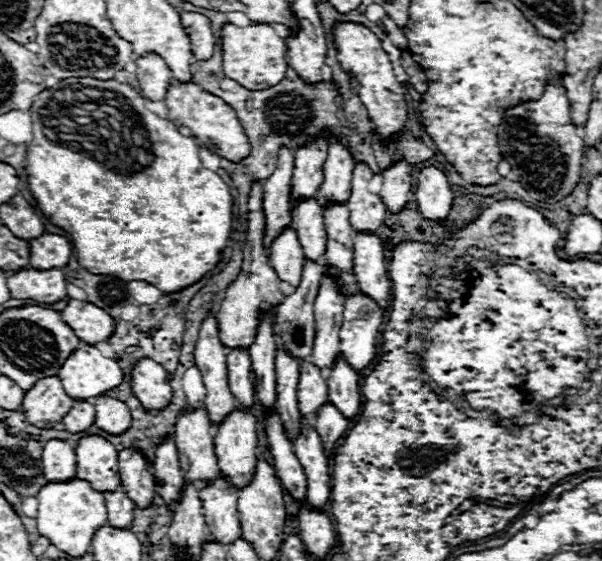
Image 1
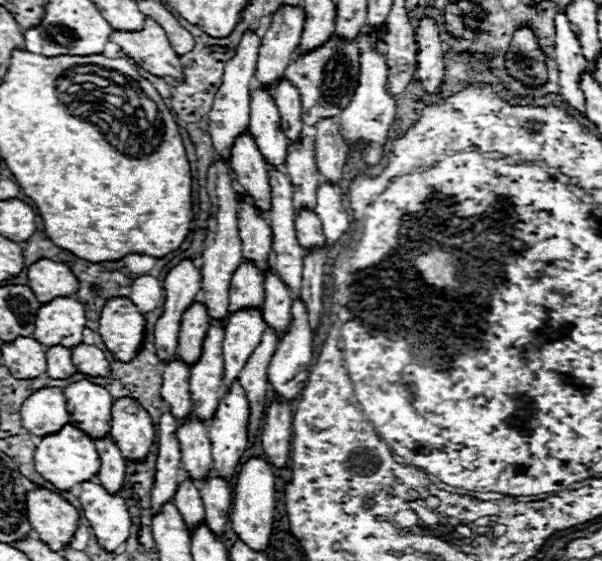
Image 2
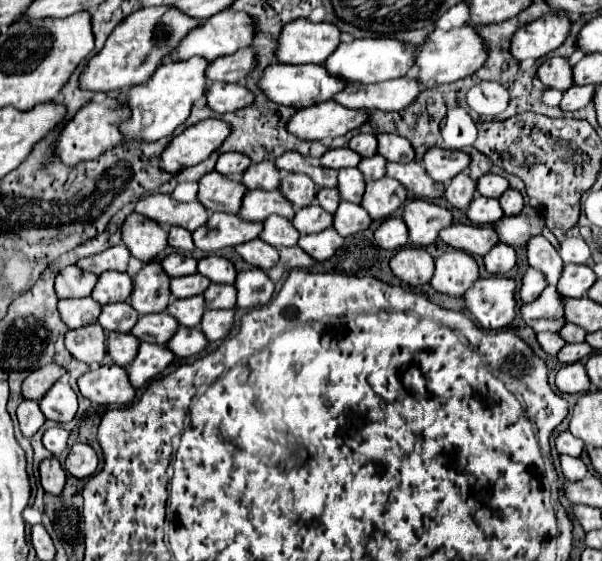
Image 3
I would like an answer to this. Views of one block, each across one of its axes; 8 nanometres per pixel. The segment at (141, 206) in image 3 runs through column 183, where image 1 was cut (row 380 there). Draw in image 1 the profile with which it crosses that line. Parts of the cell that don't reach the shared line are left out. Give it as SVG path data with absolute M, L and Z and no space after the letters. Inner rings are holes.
M208 314L200 328L194 348L194 364L204 378L208 418L214 426L218 426L236 408L236 400L228 390L226 348L218 338L218 324L214 314Z

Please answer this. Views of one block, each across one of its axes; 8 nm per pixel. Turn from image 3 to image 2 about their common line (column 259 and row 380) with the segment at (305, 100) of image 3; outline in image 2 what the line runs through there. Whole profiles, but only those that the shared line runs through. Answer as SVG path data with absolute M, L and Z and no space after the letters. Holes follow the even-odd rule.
M88 380L70 384L64 390L68 402L70 422L80 426L92 438L106 438L110 434L112 420L112 396L106 388L96 386Z

